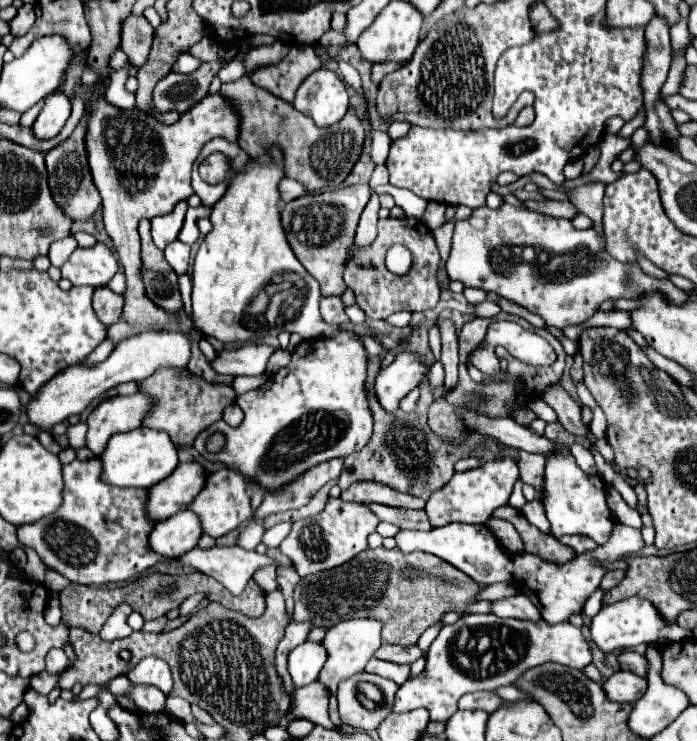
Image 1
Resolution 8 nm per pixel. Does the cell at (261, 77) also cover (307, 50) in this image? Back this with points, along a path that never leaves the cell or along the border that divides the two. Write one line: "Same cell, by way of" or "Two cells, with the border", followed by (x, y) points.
Same cell, by way of (278, 91)

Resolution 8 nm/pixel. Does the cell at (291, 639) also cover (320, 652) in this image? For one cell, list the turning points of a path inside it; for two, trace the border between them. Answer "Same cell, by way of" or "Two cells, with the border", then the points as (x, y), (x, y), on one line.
Two cells, with the border (293, 684), (290, 672), (287, 670), (287, 660), (290, 653), (298, 645), (307, 641)

